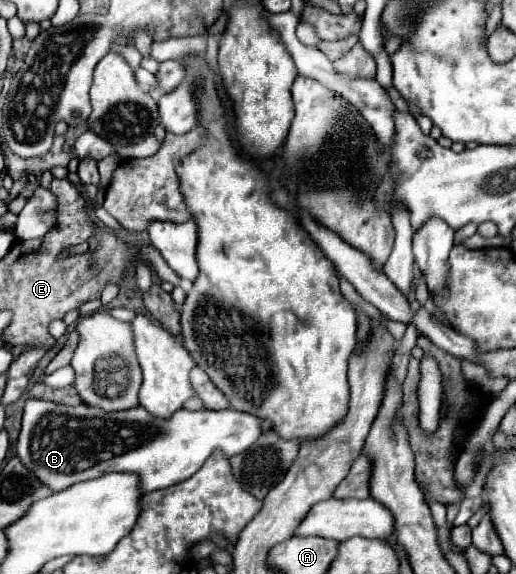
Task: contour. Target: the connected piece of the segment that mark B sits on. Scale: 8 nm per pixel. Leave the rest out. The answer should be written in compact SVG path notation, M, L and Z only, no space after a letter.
M33 397L25 401L21 425L17 455L53 491L63 491L73 483L113 471L137 473L145 493L165 489L195 475L213 451L221 451L231 459L247 451L261 435L261 419L235 409L179 409L171 419L159 419L145 407L107 413L99 407L85 407L85 403L71 407Z

